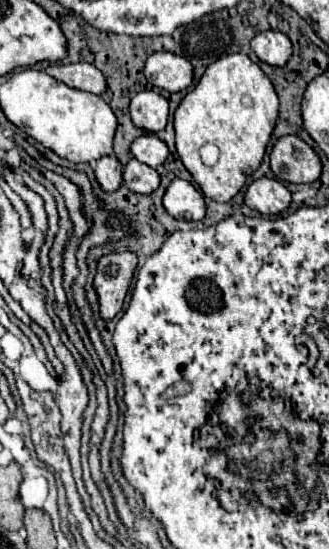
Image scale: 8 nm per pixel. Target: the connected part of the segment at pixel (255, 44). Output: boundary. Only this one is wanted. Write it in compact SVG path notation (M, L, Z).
M266 30L256 34L252 40L252 50L262 62L270 66L284 66L292 56L292 44L288 36L278 30Z

